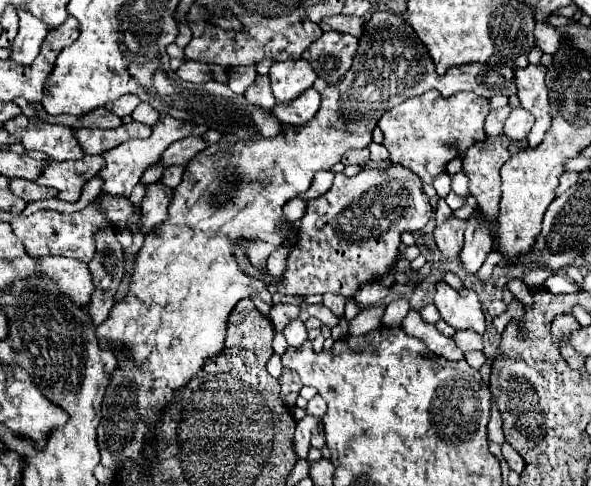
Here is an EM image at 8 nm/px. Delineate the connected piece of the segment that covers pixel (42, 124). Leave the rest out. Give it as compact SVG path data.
M31 119L19 139L27 151L43 151L53 161L81 159L85 155L71 127L53 125L41 119Z

